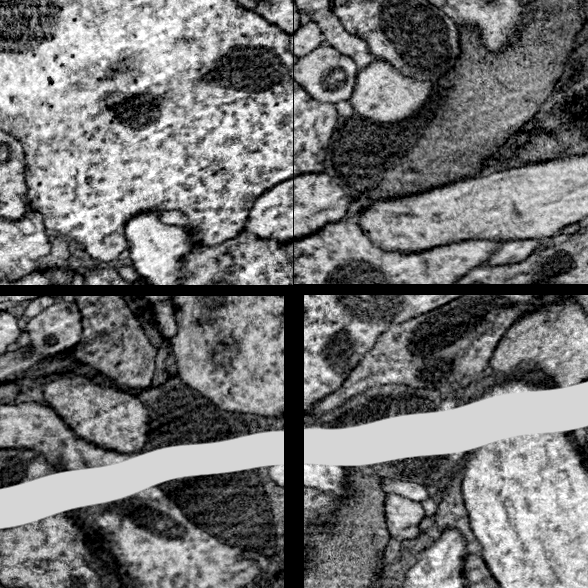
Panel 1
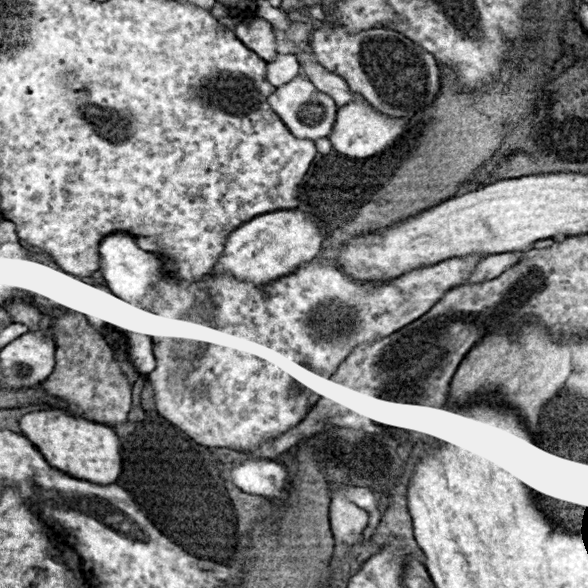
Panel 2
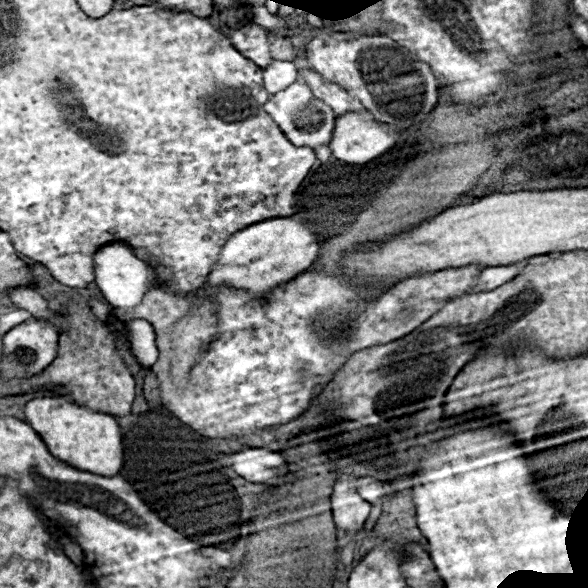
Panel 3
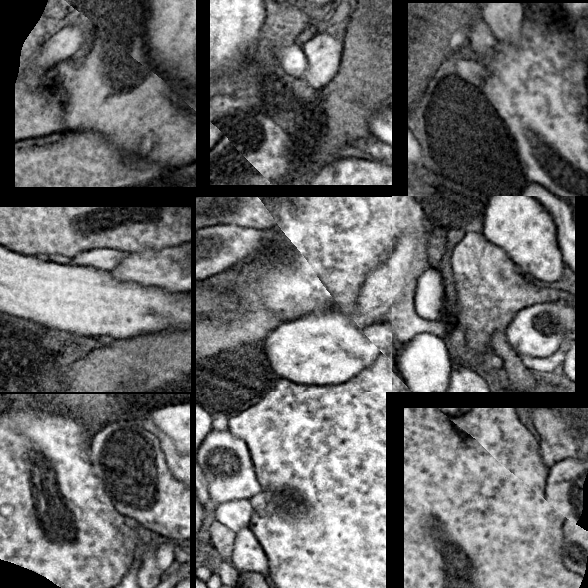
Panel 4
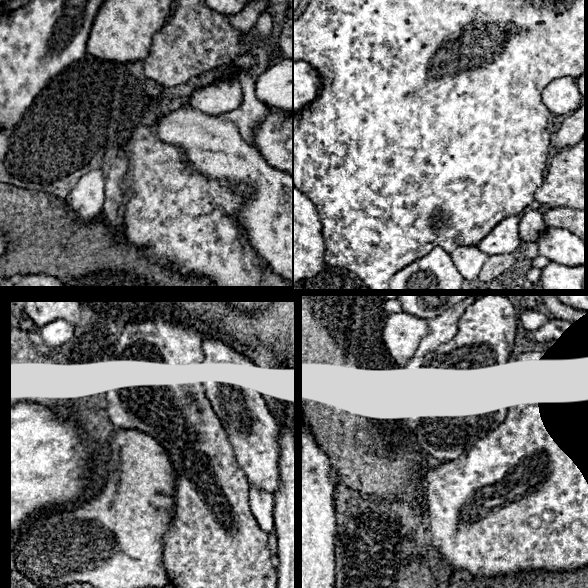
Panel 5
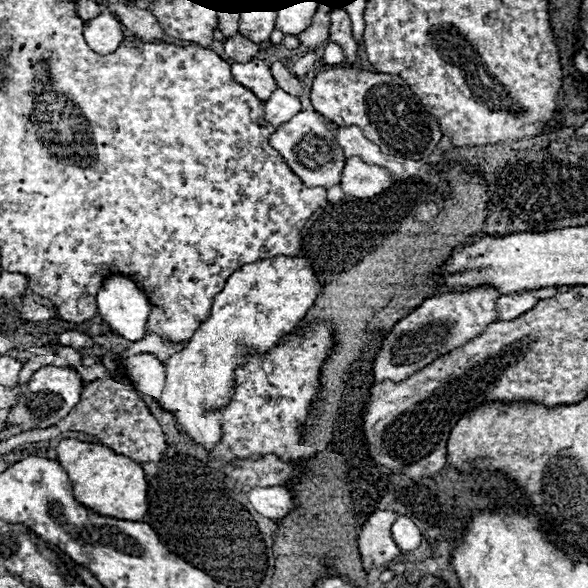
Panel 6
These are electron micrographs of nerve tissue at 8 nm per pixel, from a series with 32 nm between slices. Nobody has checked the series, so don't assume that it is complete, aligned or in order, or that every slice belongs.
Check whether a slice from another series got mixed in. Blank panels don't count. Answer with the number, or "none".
none

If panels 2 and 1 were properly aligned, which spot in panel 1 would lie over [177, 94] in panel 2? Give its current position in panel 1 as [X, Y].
[199, 76]

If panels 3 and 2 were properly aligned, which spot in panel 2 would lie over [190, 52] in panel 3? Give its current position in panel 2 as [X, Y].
[193, 41]

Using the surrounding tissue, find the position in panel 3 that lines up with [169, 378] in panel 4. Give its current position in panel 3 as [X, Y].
[392, 188]

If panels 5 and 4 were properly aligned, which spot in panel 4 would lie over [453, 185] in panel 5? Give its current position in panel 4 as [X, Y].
[318, 522]

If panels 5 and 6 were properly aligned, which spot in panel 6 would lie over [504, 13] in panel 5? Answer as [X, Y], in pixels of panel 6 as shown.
[27, 100]

